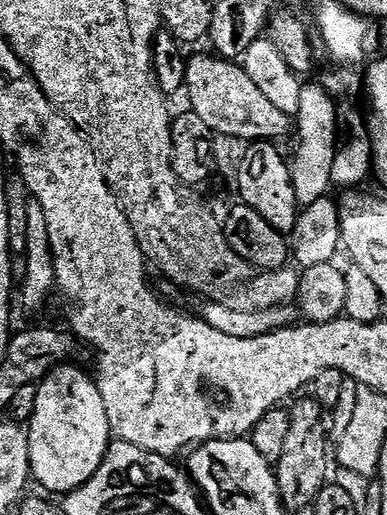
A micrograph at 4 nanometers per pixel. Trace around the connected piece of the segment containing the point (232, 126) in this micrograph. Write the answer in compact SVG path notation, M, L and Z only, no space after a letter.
M196 55L187 60L183 86L192 102L190 111L205 122L217 136L243 141L281 141L294 127L293 120L278 109L250 81L239 62L211 55Z

